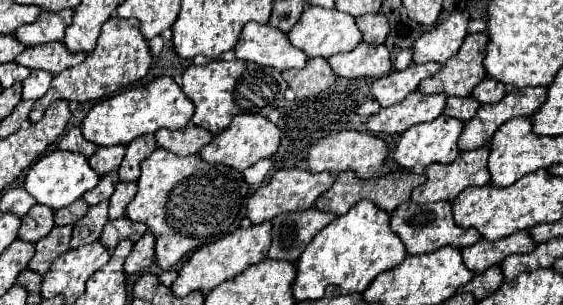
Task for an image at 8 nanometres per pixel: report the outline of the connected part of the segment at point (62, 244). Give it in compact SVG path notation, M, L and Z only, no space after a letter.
M70 225L54 227L46 237L42 237L36 243L36 255L32 257L28 269L44 275L50 269L54 257L60 257L62 253L70 251L70 237L72 237Z

